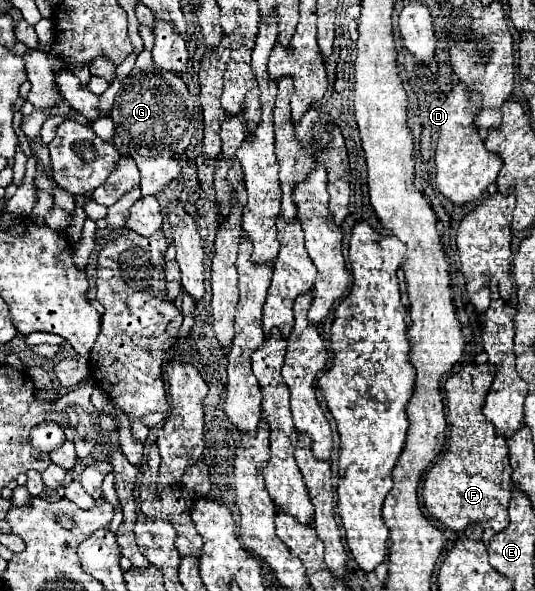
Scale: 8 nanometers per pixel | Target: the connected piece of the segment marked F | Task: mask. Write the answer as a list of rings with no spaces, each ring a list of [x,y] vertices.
[[[483,363],[483,365],[465,365],[459,373],[447,377],[445,381],[445,397],[447,397],[447,423],[449,423],[449,443],[443,455],[433,463],[433,467],[427,471],[423,481],[423,505],[429,509],[429,513],[437,519],[441,519],[449,529],[453,531],[465,531],[467,525],[479,523],[485,531],[485,541],[503,531],[509,525],[507,517],[507,505],[511,497],[511,465],[507,457],[507,441],[505,437],[495,433],[495,427],[485,415],[481,413],[483,401],[487,397],[487,391],[491,387],[491,381],[495,377],[495,365]]]

